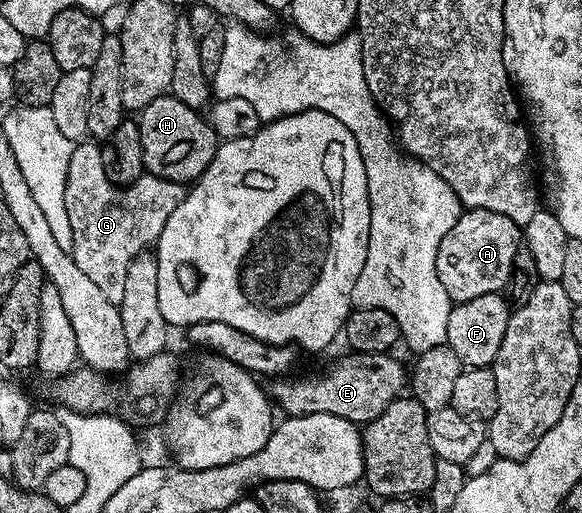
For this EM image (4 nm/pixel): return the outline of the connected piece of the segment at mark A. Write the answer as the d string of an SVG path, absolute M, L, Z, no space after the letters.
M466 210L461 214L436 252L436 272L451 303L476 300L476 296L505 291L512 260L523 238L520 227L508 220L508 216L500 216L500 212Z

